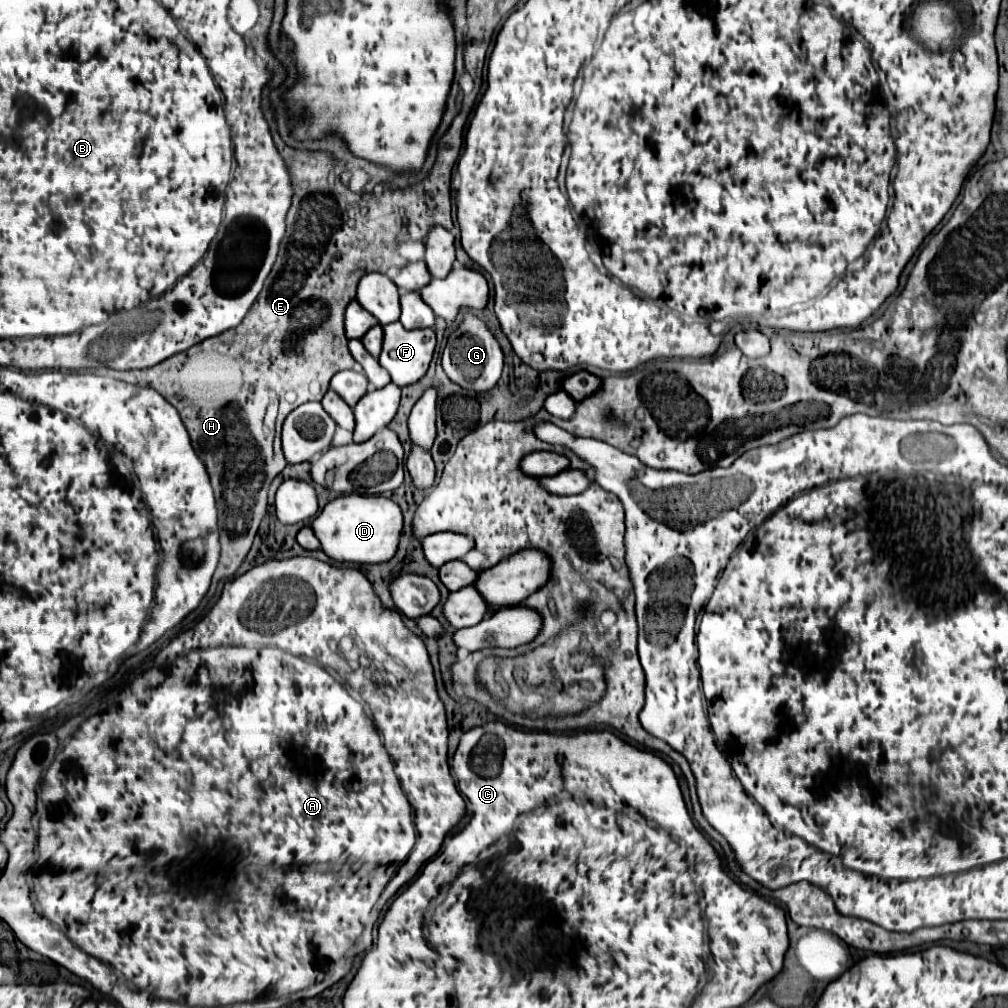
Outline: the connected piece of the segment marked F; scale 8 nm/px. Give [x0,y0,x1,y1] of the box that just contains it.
[379,322,435,386]

